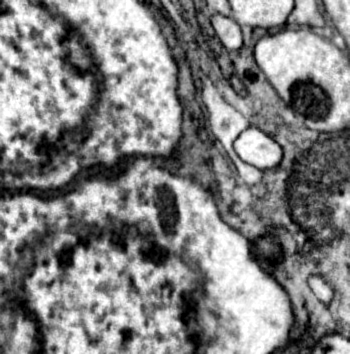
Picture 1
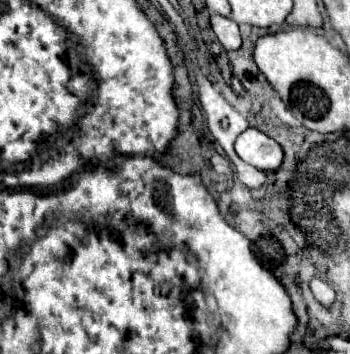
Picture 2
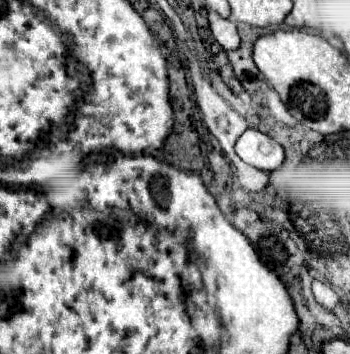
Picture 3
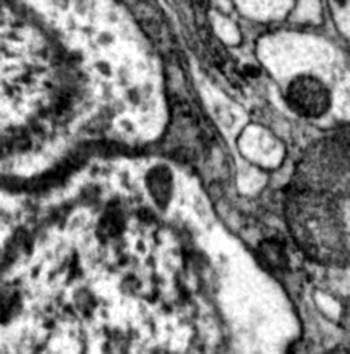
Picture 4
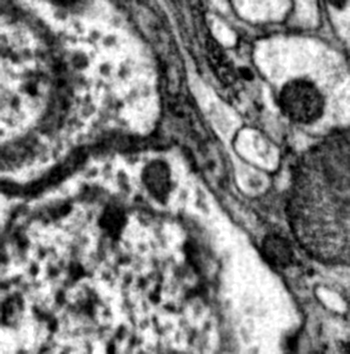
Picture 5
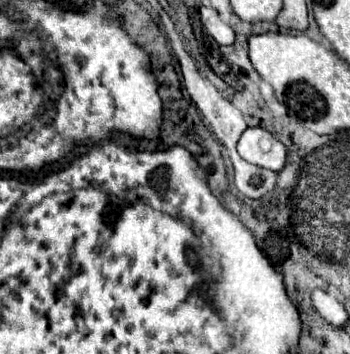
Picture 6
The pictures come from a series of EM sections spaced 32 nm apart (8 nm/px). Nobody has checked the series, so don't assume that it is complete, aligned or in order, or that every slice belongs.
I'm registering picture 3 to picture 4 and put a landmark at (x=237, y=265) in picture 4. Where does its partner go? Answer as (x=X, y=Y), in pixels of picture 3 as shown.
(x=241, y=260)

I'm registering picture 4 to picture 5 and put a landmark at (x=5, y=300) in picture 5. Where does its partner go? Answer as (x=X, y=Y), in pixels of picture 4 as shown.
(x=4, y=298)

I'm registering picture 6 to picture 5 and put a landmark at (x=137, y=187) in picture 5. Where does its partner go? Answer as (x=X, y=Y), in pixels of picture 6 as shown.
(x=140, y=187)

